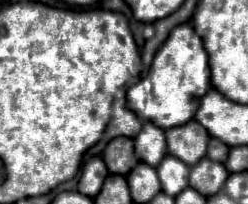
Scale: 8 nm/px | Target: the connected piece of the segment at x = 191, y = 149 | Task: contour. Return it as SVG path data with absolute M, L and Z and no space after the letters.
M195 119L185 125L167 129L165 135L167 135L167 145L169 145L169 155L181 159L189 167L193 163L199 163L207 153L209 133Z

